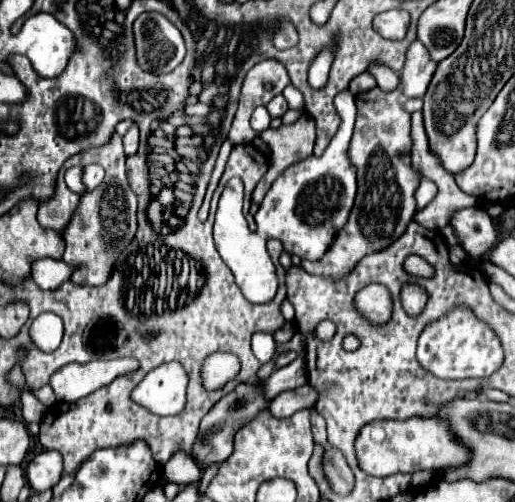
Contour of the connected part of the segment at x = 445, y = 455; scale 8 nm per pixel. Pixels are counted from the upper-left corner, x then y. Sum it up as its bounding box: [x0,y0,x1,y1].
[355,417,465,477]

